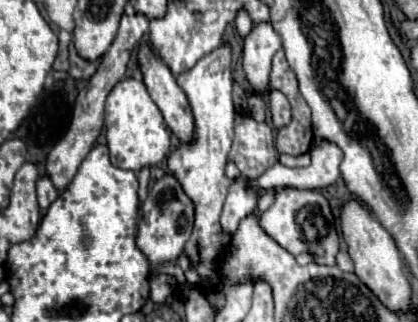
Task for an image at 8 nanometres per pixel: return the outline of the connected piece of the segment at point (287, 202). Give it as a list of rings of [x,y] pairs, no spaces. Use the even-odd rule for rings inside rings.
[[[297,188],[279,190],[273,206],[261,214],[261,226],[277,244],[281,244],[293,256],[297,256],[301,252],[309,252],[317,264],[335,266],[335,256],[339,252],[339,236],[337,236],[335,220],[331,214],[331,206],[319,190]],[[315,206],[317,206],[317,214],[315,214]],[[309,208],[313,214],[307,214],[307,212],[299,214],[301,210],[309,210]],[[321,258],[323,258],[323,262],[321,262]]]

